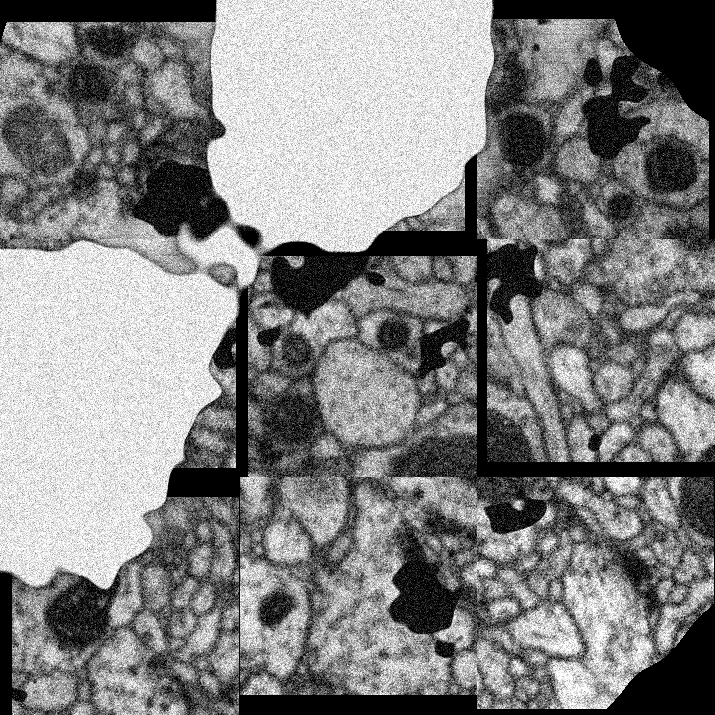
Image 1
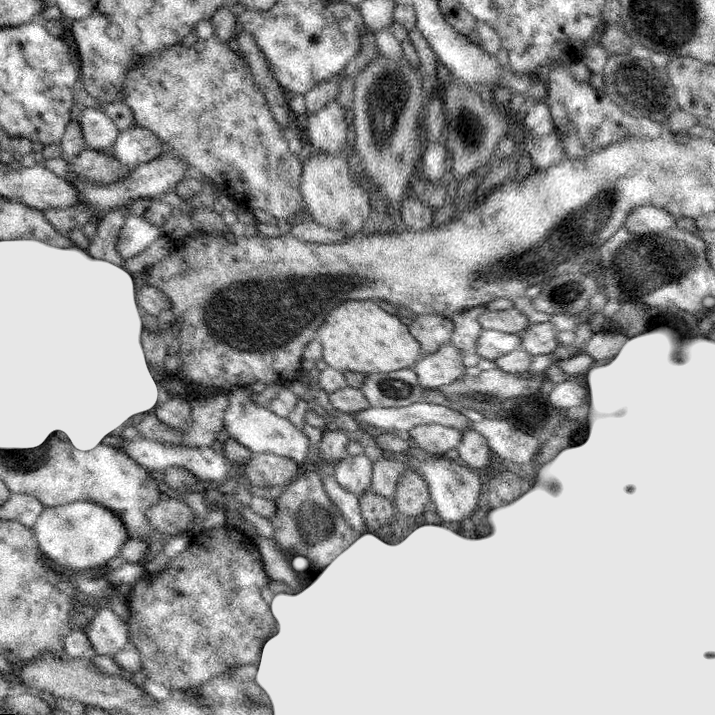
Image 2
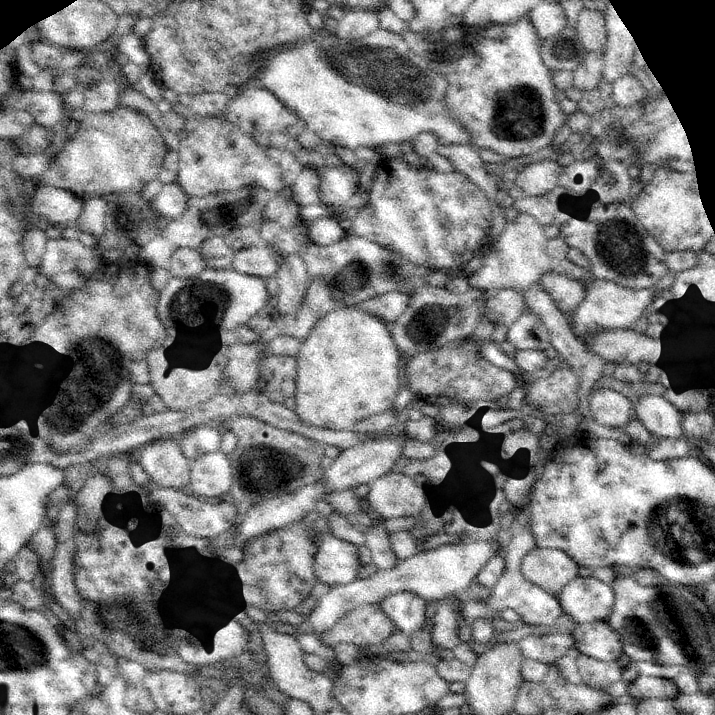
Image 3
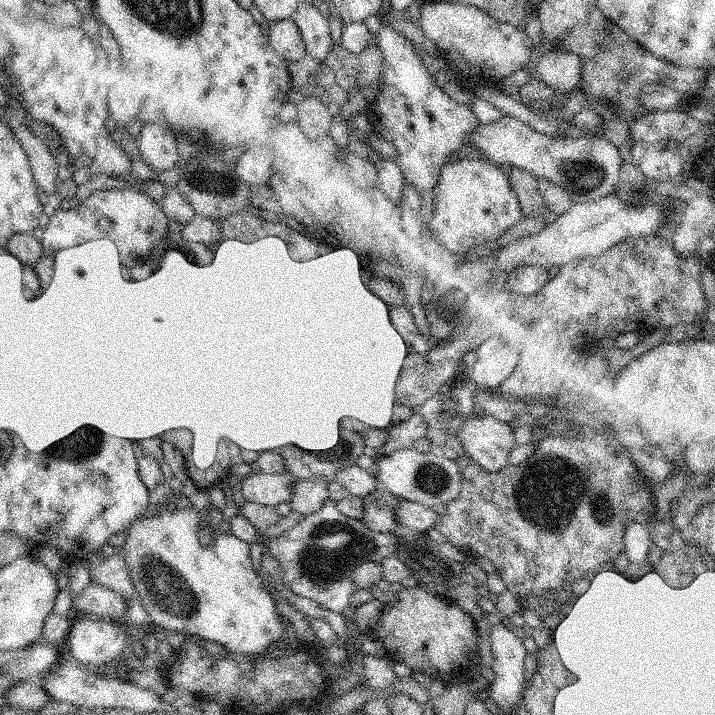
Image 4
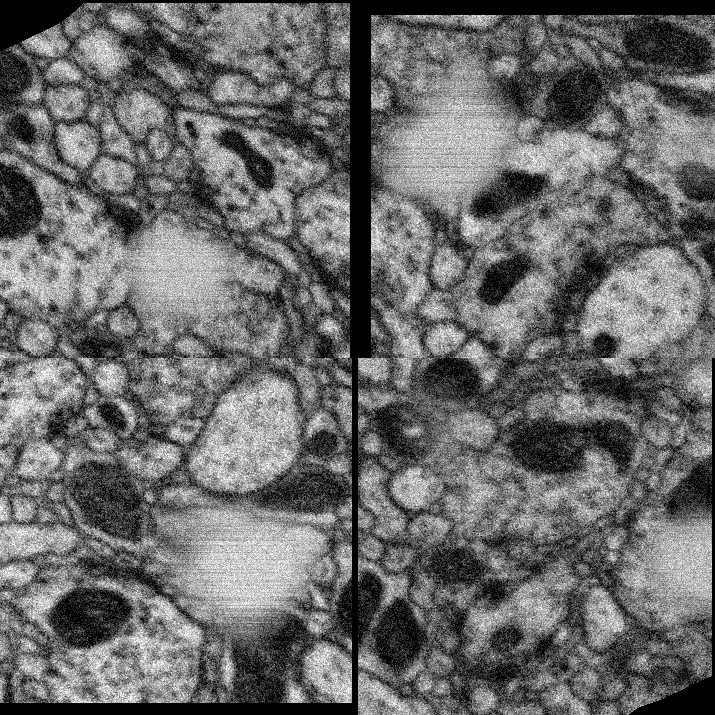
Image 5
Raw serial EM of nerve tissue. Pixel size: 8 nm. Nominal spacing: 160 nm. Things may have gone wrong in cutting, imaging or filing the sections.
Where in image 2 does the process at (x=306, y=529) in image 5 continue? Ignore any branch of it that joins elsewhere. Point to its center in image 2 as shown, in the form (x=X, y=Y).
(x=171, y=519)

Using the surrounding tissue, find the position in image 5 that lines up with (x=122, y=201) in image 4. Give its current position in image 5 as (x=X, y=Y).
(x=31, y=375)

